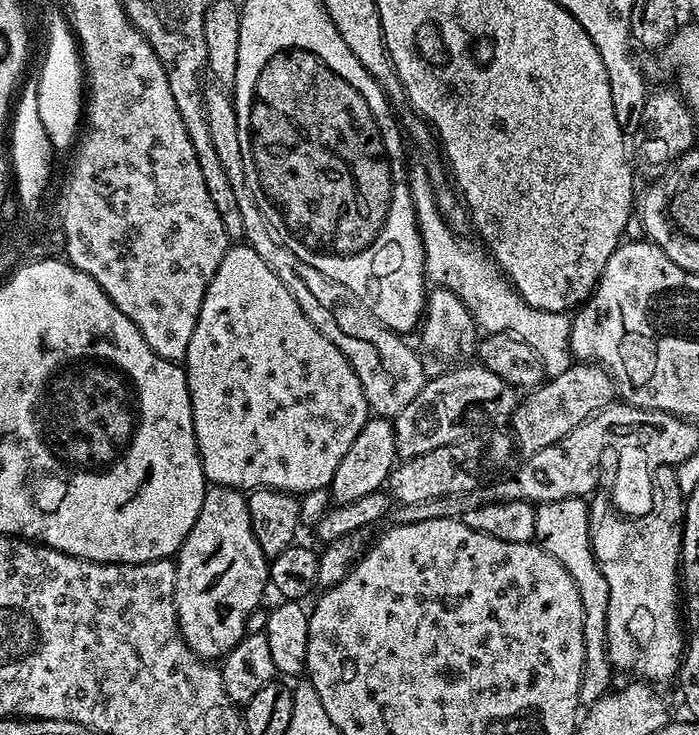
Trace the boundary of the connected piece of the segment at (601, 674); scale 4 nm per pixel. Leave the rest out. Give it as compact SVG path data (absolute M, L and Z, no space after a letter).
M585 497L562 498L545 504L537 504L534 518L536 540L542 542L542 547L554 558L558 558L558 562L562 562L566 574L574 578L574 586L578 586L578 594L582 594L585 664L581 676L580 704L584 706L598 702L598 698L608 695L613 687L612 675L614 675L612 663L608 660L608 639L606 638L610 586L606 586L606 574L602 574L590 542L589 507L589 501Z

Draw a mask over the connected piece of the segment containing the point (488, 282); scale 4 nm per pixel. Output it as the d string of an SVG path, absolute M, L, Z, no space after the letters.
M423 163L408 168L408 185L416 211L416 225L422 238L424 251L424 275L437 288L448 288L460 299L473 317L481 333L507 332L508 335L526 342L538 354L545 373L549 377L562 374L572 363L570 330L572 316L567 312L538 310L524 301L508 282L508 277L497 271L496 262L480 247L463 235L456 233L444 221L438 210L436 194Z

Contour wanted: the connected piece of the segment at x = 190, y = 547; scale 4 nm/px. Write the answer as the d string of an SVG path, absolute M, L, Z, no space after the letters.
M221 484L209 487L202 498L202 510L198 510L198 519L194 526L190 526L190 534L182 542L180 551L174 557L176 566L176 617L180 627L180 637L187 642L190 650L195 656L209 662L219 661L228 655L228 651L234 647L242 637L246 635L246 618L258 607L261 607L264 596L264 587L267 589L270 584L270 560L262 554L262 546L258 546L258 538L254 538L254 530L250 526L250 510L248 509L248 497L241 489L227 488Z

